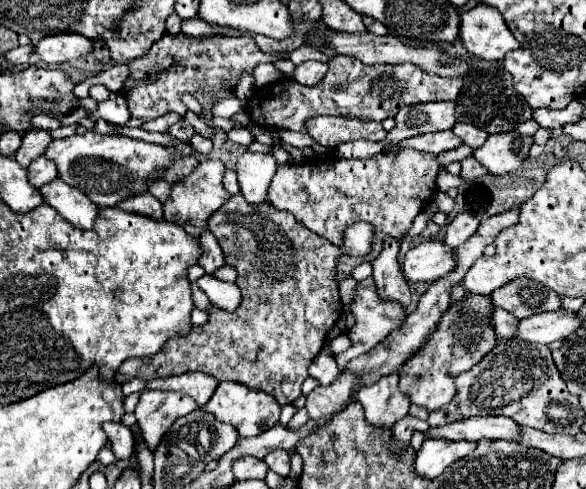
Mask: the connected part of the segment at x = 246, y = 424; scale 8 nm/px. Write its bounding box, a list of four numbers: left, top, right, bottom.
[202,381,280,437]

